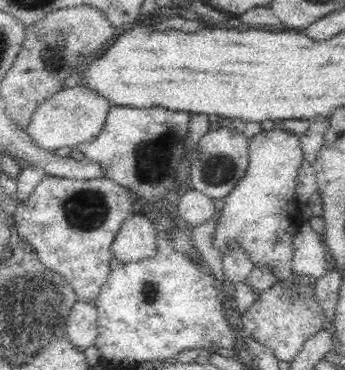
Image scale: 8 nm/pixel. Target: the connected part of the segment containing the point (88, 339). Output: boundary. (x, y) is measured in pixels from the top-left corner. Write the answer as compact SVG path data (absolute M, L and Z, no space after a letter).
M76 301L66 318L68 341L80 352L95 346L98 336L97 308L94 302Z

